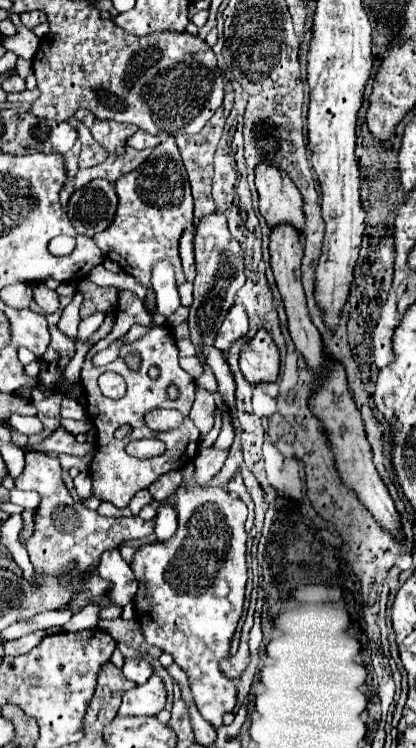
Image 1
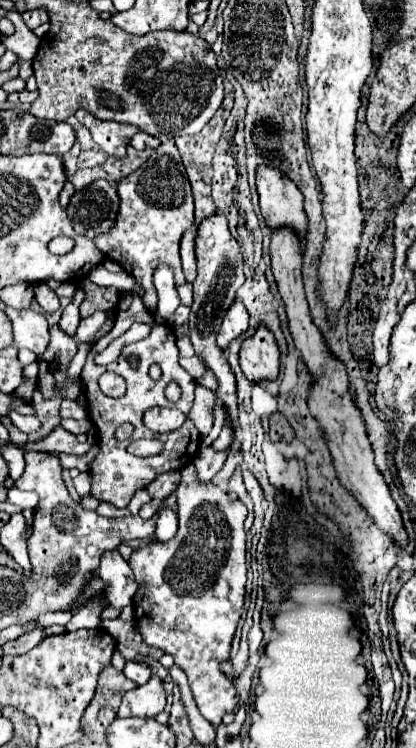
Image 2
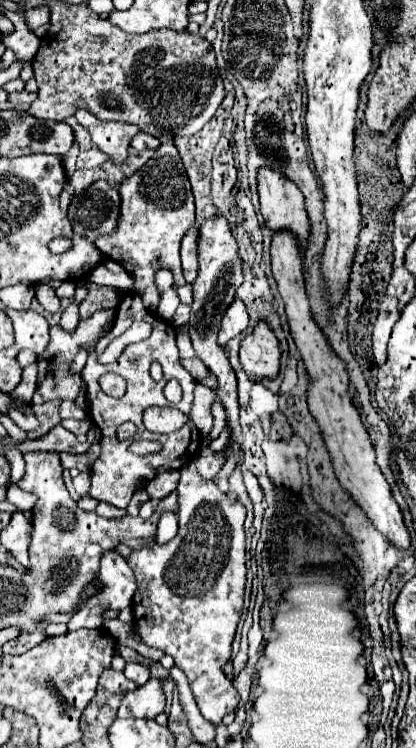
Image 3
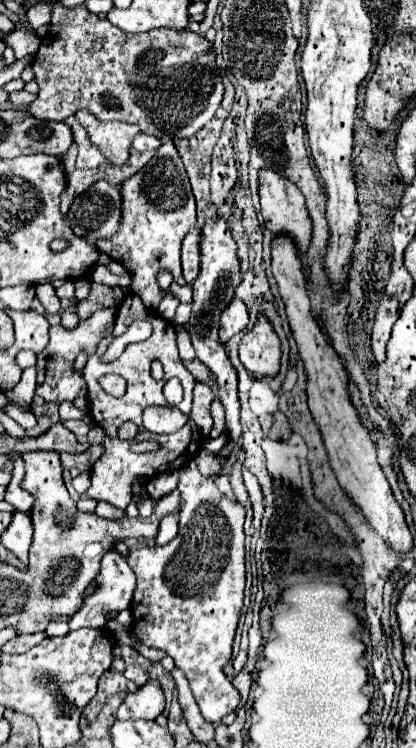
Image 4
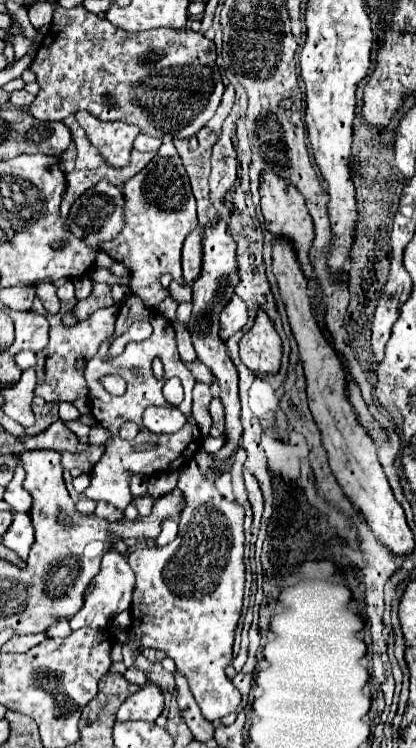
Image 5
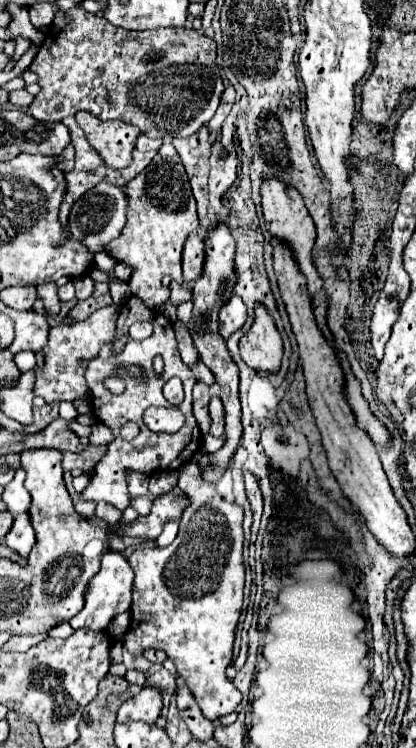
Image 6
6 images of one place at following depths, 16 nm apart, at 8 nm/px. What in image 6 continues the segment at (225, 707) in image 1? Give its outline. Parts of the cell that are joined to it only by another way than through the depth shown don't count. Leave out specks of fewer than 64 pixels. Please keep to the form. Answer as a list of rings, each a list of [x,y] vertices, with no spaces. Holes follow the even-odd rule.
[[[194,462],[180,468],[178,486],[188,492],[190,506],[184,510],[176,540],[166,548],[134,550],[128,558],[136,578],[132,624],[124,636],[124,648],[136,658],[146,648],[164,650],[186,680],[202,714],[216,720],[234,712],[242,700],[238,688],[228,680],[226,668],[232,662],[234,630],[242,610],[244,510],[222,500],[212,484],[204,484]]]

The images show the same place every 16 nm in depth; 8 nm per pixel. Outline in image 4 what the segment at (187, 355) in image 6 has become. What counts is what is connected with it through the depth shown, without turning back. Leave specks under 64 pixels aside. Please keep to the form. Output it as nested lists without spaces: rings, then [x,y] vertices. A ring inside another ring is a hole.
[[[176,324],[174,328],[176,328],[176,340],[178,340],[180,358],[182,358],[182,360],[194,360],[194,358],[196,358],[196,352],[194,352],[190,334],[186,332],[186,328],[184,328],[182,324]]]

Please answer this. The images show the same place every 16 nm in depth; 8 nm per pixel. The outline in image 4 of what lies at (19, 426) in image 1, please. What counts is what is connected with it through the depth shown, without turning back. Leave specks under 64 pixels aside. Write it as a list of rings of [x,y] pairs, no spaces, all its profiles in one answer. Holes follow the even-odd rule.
[[[26,368],[22,372],[20,382],[12,390],[4,390],[2,394],[6,396],[6,406],[4,412],[14,418],[22,428],[32,428],[36,426],[36,418],[32,414],[32,398],[34,398],[34,388],[36,388],[36,368]]]

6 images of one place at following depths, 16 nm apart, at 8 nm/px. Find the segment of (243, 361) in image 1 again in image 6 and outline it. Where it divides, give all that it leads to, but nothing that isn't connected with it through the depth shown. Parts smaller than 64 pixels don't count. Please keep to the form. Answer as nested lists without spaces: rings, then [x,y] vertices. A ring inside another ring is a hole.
[[[258,304],[250,330],[240,338],[242,360],[256,370],[276,372],[282,362],[282,352],[282,336],[274,318],[268,314],[264,304]]]

